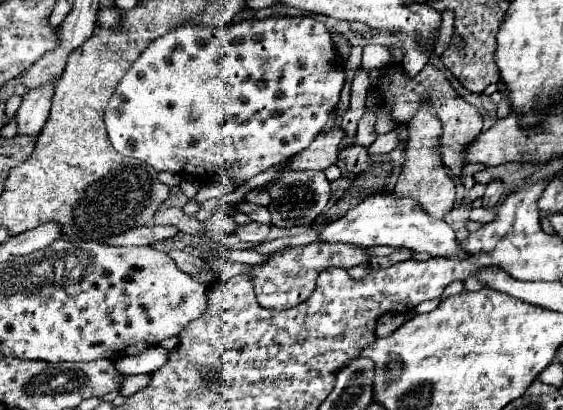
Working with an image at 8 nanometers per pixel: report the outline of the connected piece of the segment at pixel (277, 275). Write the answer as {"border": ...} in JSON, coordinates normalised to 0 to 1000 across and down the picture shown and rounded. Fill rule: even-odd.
{"border":[[[551,595],[536,605],[515,605],[504,620],[490,620],[458,654],[444,659],[451,673],[451,707],[455,727],[465,746],[480,756],[512,756],[551,727],[561,698],[565,668],[583,649],[604,649],[604,654],[625,654],[639,639],[654,634],[650,605],[625,600],[625,595]]]}

